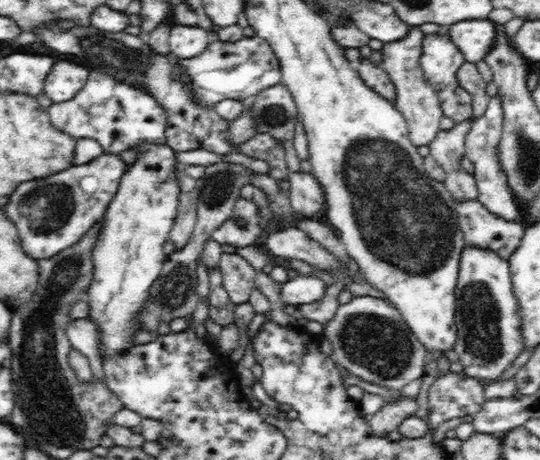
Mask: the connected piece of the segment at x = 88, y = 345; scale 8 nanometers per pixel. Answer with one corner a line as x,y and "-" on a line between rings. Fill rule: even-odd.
88,317
71,320
67,325
66,333
71,347
81,351
89,359
92,376
112,392
107,385
102,361
98,357
98,345
100,345
98,326

